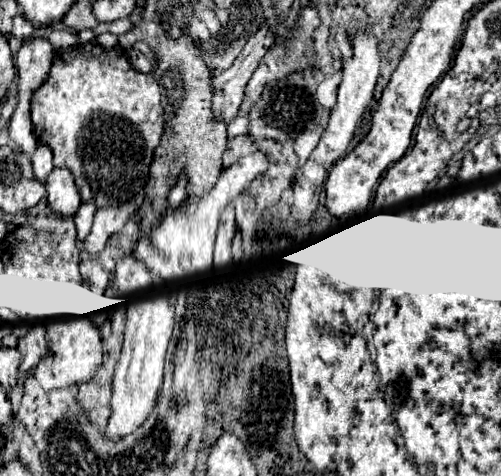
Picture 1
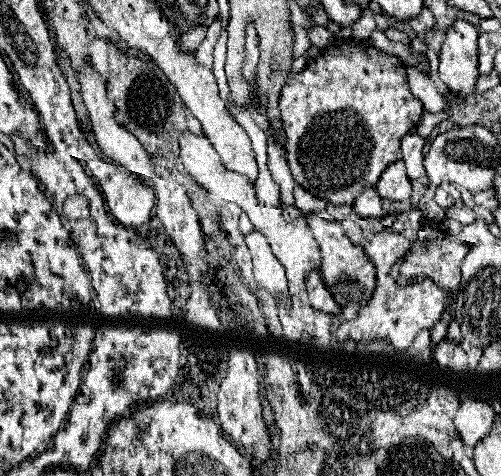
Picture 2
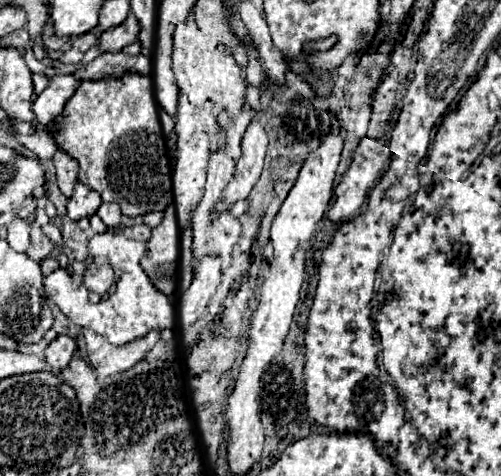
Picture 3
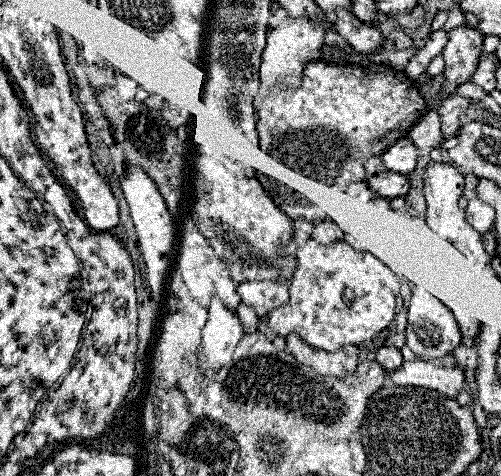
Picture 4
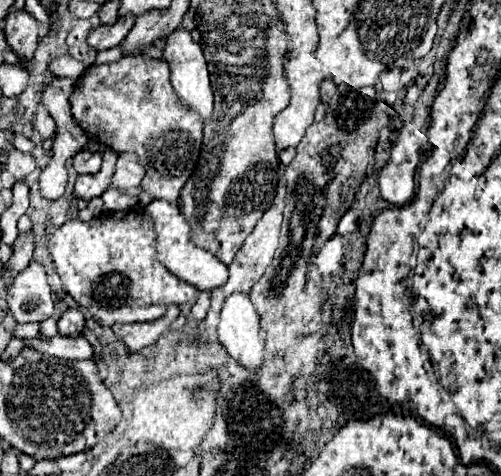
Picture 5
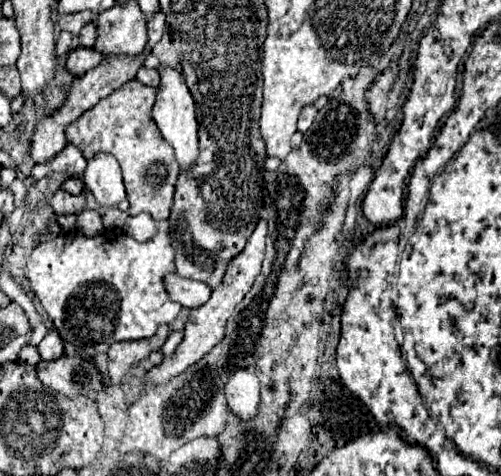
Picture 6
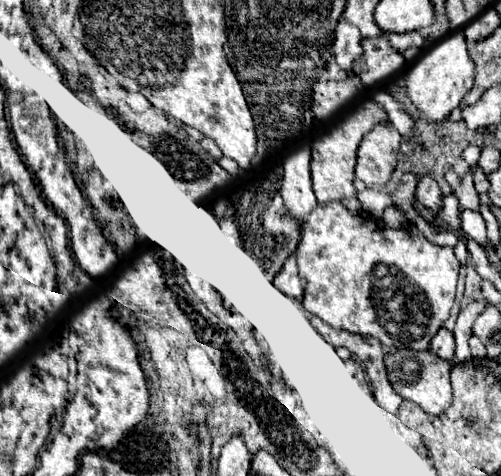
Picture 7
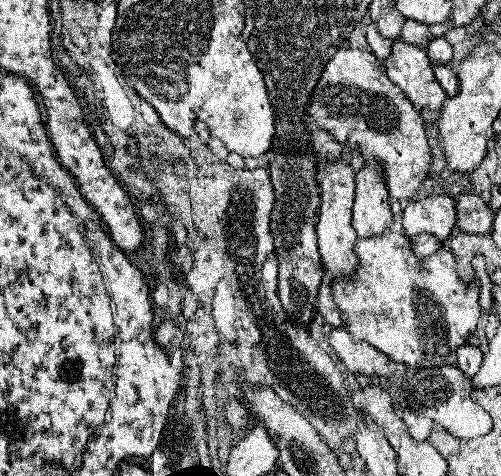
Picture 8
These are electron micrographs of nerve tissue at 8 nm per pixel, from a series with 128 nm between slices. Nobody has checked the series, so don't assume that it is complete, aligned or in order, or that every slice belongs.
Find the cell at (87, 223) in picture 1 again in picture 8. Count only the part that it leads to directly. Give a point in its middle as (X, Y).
(354, 99)

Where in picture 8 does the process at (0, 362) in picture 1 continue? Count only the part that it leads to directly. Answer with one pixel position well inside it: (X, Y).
(470, 356)

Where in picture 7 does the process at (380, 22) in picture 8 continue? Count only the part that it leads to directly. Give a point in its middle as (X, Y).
(359, 10)

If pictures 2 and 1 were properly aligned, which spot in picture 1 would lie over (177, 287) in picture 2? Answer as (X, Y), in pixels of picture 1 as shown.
(287, 281)

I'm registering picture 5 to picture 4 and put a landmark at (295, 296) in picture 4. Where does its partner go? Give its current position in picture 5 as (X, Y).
(163, 266)

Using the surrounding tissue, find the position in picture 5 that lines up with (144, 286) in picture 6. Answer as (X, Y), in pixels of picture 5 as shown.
(163, 270)

